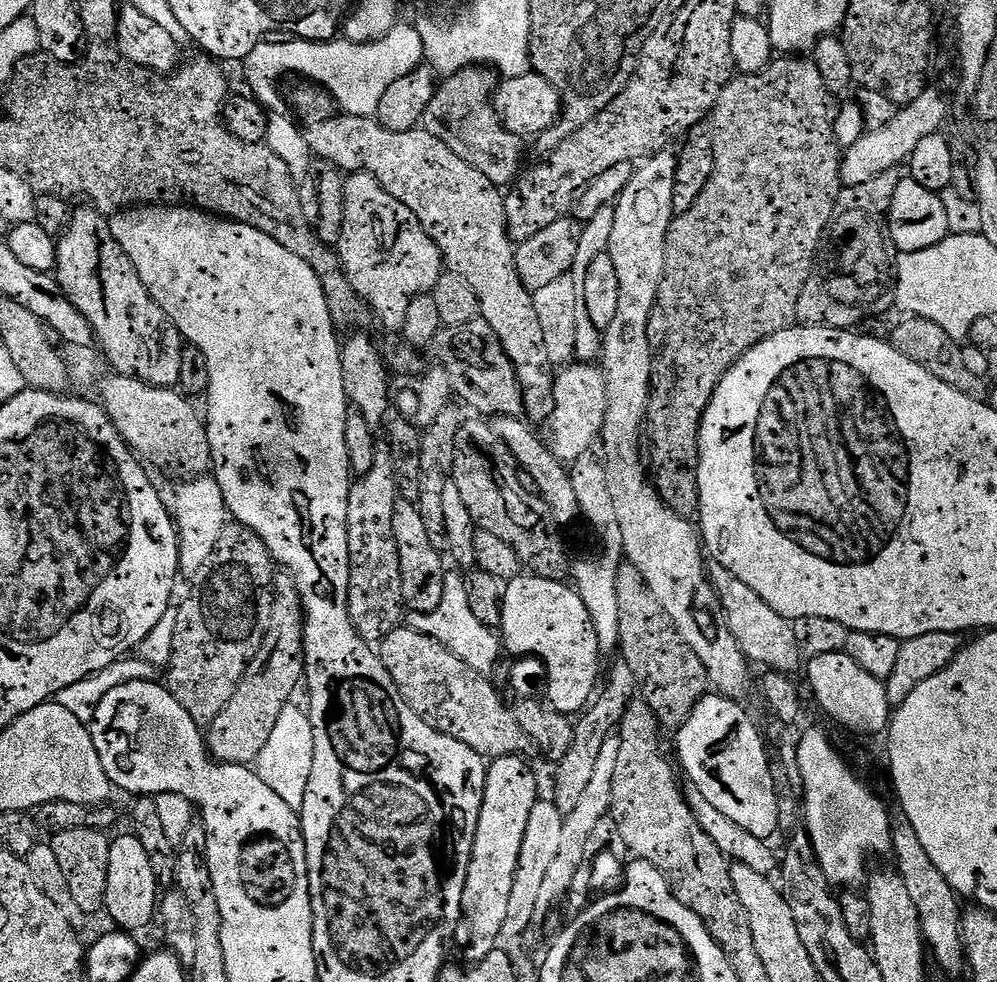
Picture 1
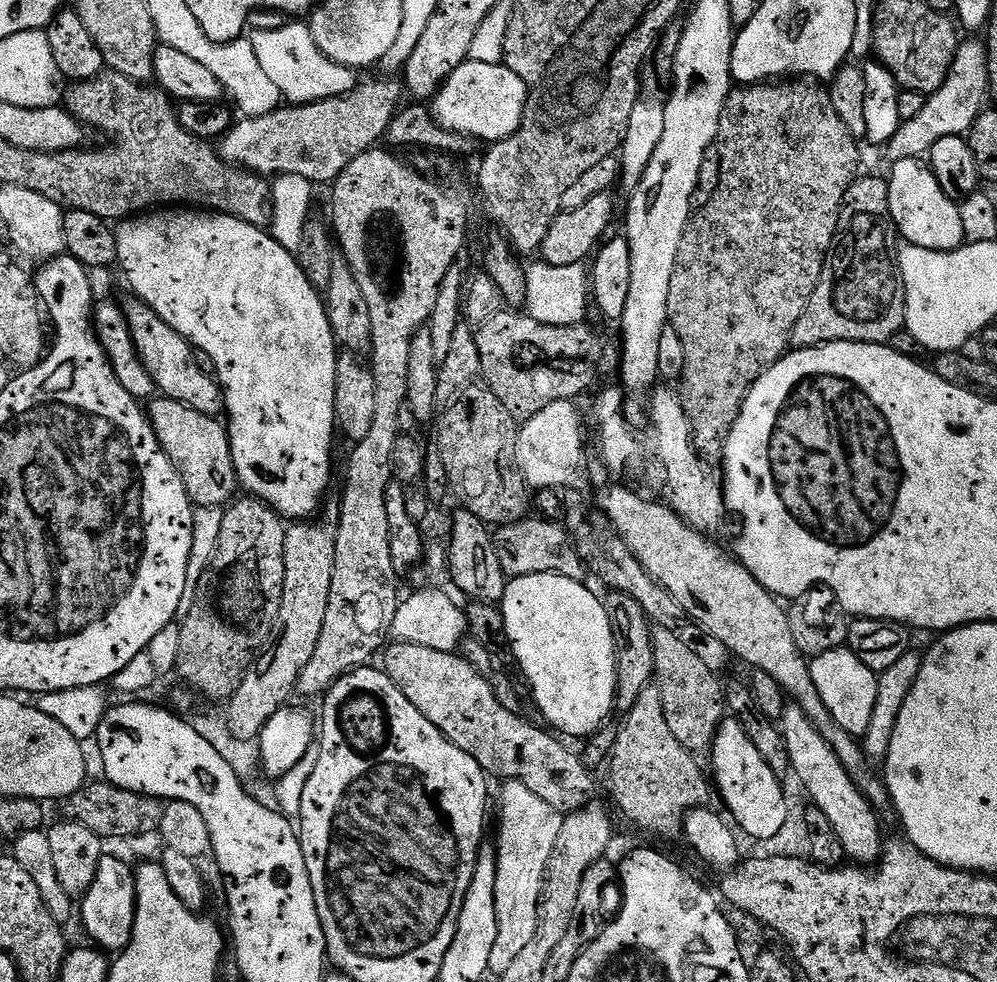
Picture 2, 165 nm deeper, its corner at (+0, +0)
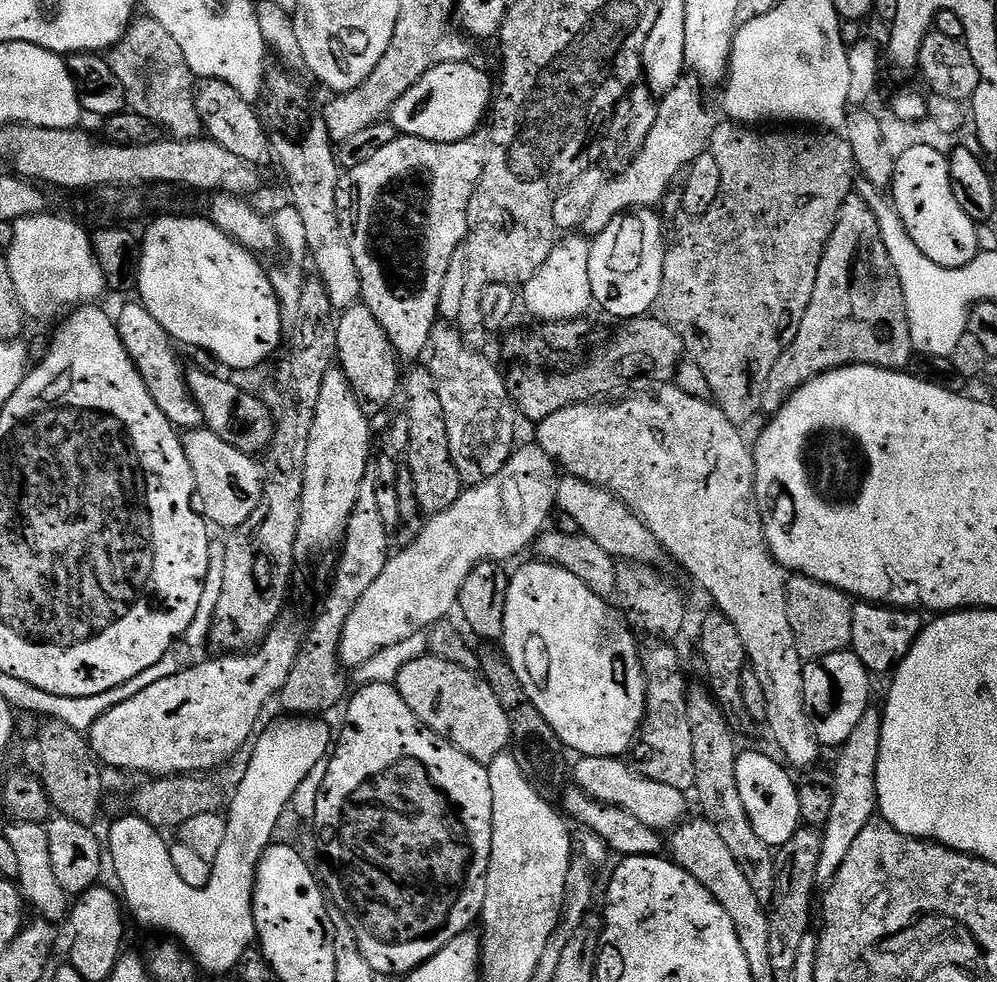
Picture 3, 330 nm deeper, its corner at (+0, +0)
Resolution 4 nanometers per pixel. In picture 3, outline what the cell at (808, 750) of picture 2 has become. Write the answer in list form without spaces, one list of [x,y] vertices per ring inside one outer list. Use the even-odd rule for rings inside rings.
[[[674,382],[656,384],[649,388],[652,388],[649,392],[636,392],[633,396],[618,401],[617,404],[589,402],[558,410],[558,414],[550,414],[550,418],[539,421],[537,428],[540,429],[534,436],[535,443],[539,444],[540,449],[551,460],[556,461],[567,475],[577,476],[594,486],[605,487],[609,492],[613,492],[631,512],[636,513],[636,517],[652,531],[654,538],[658,538],[665,553],[669,557],[673,556],[692,575],[693,582],[702,591],[712,595],[712,600],[716,603],[713,605],[737,627],[739,637],[742,638],[742,645],[745,647],[747,663],[754,670],[754,674],[758,674],[758,679],[762,682],[762,691],[766,694],[766,718],[768,719],[766,731],[776,739],[776,744],[780,747],[781,752],[779,755],[791,767],[797,770],[807,770],[819,761],[816,759],[819,758],[820,752],[822,753],[822,745],[816,739],[816,731],[812,728],[812,719],[808,717],[808,712],[804,709],[804,665],[806,662],[800,657],[794,646],[794,630],[790,630],[790,618],[786,614],[786,590],[784,589],[786,572],[777,564],[772,557],[771,550],[768,549],[760,510],[756,507],[756,457],[753,449],[750,447],[749,441],[748,444],[744,441],[744,436],[740,433],[743,431],[737,425],[731,424],[726,418],[726,414],[722,414],[722,410],[716,407],[711,399],[694,398],[690,394],[686,394],[686,390],[682,390]]]

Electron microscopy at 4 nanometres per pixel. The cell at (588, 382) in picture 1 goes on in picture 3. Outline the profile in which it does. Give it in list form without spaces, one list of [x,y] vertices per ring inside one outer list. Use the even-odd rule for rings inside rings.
[[[529,442],[525,448],[517,447],[513,451],[512,456],[506,462],[506,466],[502,466],[502,470],[498,470],[498,474],[494,474],[489,480],[483,480],[480,484],[474,484],[465,487],[461,491],[458,502],[454,502],[454,506],[450,506],[446,510],[442,510],[438,515],[431,517],[425,523],[422,534],[418,534],[418,538],[409,548],[401,548],[389,559],[386,570],[382,570],[382,575],[374,581],[370,590],[366,590],[366,594],[362,594],[362,598],[358,598],[358,606],[354,606],[354,610],[350,613],[350,618],[346,621],[346,630],[342,630],[342,638],[340,639],[340,663],[345,669],[351,670],[362,666],[362,662],[367,662],[369,658],[374,658],[374,654],[378,654],[378,650],[384,650],[386,646],[394,646],[394,642],[402,642],[402,638],[410,638],[410,634],[418,634],[432,627],[440,620],[445,619],[449,615],[448,611],[457,607],[460,599],[460,591],[462,590],[462,582],[466,582],[466,578],[470,578],[470,570],[474,570],[474,566],[486,564],[489,562],[505,562],[511,556],[519,554],[523,548],[531,549],[535,545],[537,536],[545,531],[546,525],[549,523],[550,517],[556,508],[556,486],[558,483],[558,465],[556,461],[551,460],[547,454],[540,449],[540,445],[535,442]]]

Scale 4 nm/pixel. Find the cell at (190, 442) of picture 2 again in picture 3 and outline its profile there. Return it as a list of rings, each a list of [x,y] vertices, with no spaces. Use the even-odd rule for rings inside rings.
[[[206,426],[189,428],[183,433],[186,458],[196,483],[195,499],[199,511],[209,525],[234,530],[254,514],[264,489],[264,474],[261,465],[242,450],[234,450],[230,442],[222,442]]]

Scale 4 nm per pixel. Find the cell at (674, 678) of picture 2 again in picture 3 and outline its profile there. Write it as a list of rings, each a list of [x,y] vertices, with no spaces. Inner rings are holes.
[[[693,687],[688,694],[688,717],[690,718],[690,734],[694,738],[694,795],[700,803],[703,819],[708,820],[718,830],[722,842],[734,854],[734,862],[742,866],[742,874],[750,882],[758,902],[768,906],[772,903],[774,882],[776,881],[776,858],[774,850],[754,831],[750,822],[750,814],[746,814],[746,805],[742,802],[742,794],[738,794],[738,778],[736,777],[737,737],[727,724],[724,713],[711,693],[703,687]]]

